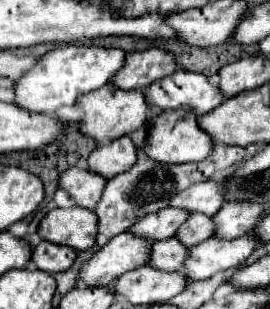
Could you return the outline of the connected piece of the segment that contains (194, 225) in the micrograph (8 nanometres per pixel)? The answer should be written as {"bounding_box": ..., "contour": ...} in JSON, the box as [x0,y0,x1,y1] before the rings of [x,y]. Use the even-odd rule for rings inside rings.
{"bounding_box":[175,214,213,246],"contour":[[[191,214],[187,218],[187,222],[183,222],[177,232],[175,238],[185,244],[185,246],[195,246],[197,242],[203,242],[205,238],[209,238],[209,230],[213,230],[213,220],[205,214]]]}

